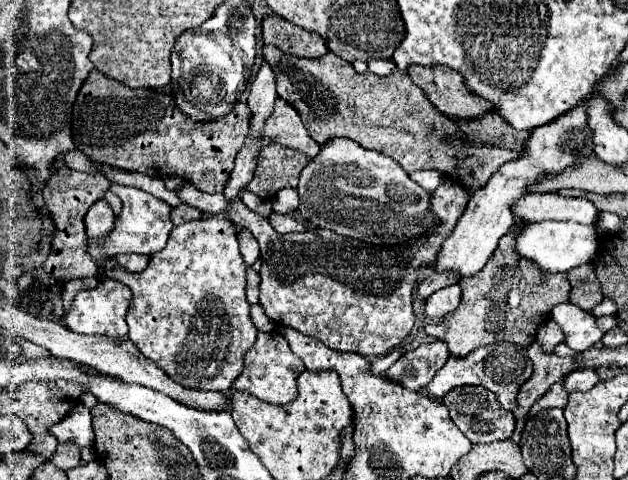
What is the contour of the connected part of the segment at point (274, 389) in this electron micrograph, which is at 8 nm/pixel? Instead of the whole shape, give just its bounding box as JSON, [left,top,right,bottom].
[232,332,306,406]

